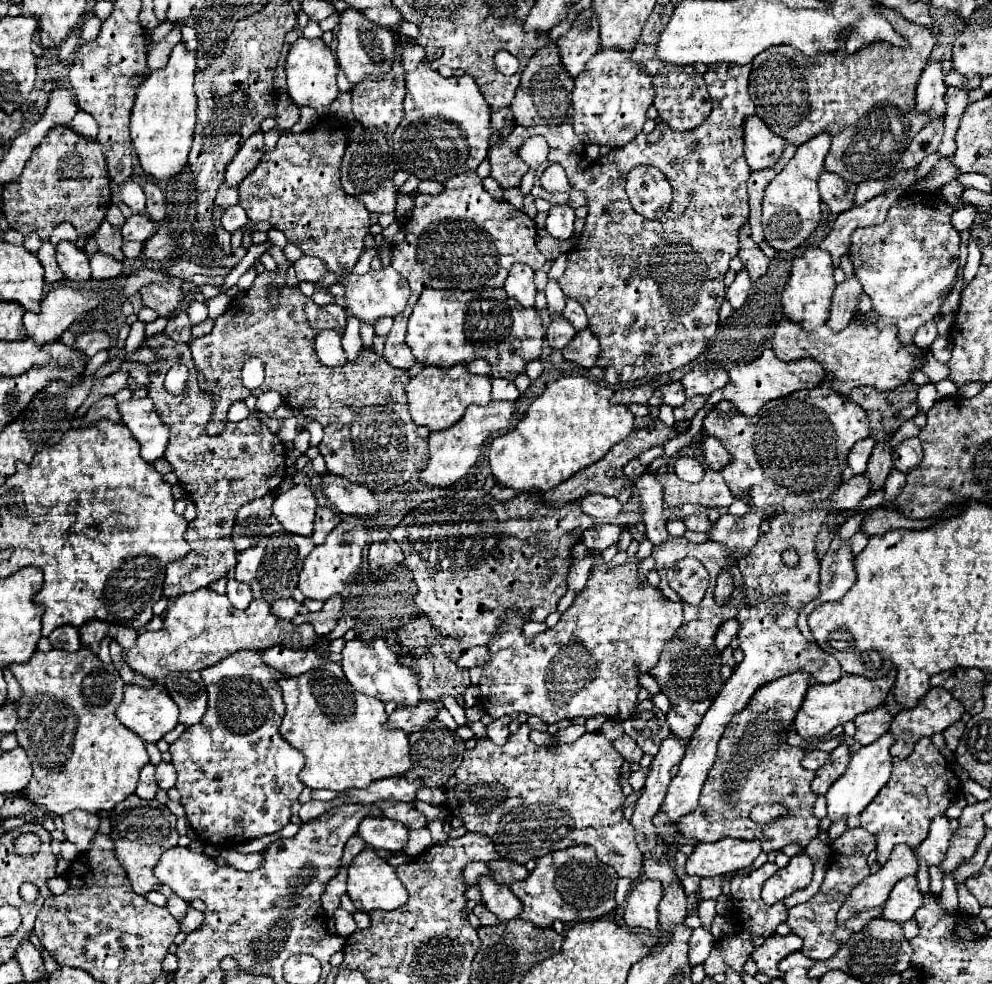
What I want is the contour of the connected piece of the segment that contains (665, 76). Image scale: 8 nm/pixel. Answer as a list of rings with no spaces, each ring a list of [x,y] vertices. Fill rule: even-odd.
[[[651,61],[649,71],[653,75],[653,85],[657,89],[657,97],[655,97],[655,107],[659,111],[659,117],[671,125],[675,131],[691,131],[695,127],[699,127],[711,111],[711,99],[709,93],[705,89],[705,81],[703,77],[689,65],[669,65],[669,63],[661,63],[659,61]]]

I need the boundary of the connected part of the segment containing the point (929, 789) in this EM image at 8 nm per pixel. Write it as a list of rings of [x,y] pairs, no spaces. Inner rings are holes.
[[[931,739],[917,741],[907,759],[893,759],[893,773],[889,783],[859,815],[861,827],[877,837],[877,863],[885,863],[895,845],[905,843],[917,847],[929,833],[935,815],[943,815],[947,805],[959,795],[959,777],[953,773],[945,757],[931,743]]]

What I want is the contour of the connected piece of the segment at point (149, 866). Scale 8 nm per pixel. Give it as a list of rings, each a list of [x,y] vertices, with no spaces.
[[[131,795],[125,799],[125,803],[117,805],[111,813],[111,835],[115,841],[117,859],[121,865],[125,865],[125,871],[129,873],[129,881],[133,885],[133,891],[139,895],[147,895],[149,891],[155,891],[159,885],[159,879],[155,877],[153,869],[159,861],[159,857],[177,845],[179,833],[177,833],[177,817],[163,805],[157,805],[157,801],[145,801],[137,795]]]

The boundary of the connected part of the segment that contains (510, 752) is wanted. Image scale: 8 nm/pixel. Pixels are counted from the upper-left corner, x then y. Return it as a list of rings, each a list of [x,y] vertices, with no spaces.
[[[523,723],[503,747],[493,745],[489,739],[477,739],[477,747],[465,751],[463,763],[457,771],[457,781],[449,785],[449,801],[445,807],[453,809],[457,797],[457,817],[463,819],[465,829],[489,837],[503,859],[525,865],[529,859],[541,859],[549,851],[585,843],[593,845],[597,857],[605,865],[611,865],[619,877],[637,879],[643,869],[643,853],[635,843],[633,825],[629,825],[621,809],[625,803],[619,785],[619,769],[623,763],[625,759],[599,731],[585,733],[567,745],[537,747],[529,739],[527,723]]]

